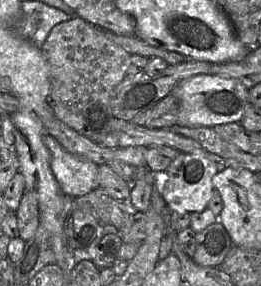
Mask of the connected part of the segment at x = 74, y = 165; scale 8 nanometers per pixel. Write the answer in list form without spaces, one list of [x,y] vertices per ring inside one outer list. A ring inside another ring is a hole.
[[[50,134],[44,135],[44,143],[51,155],[52,174],[65,195],[81,197],[97,188],[97,164],[68,153]]]

